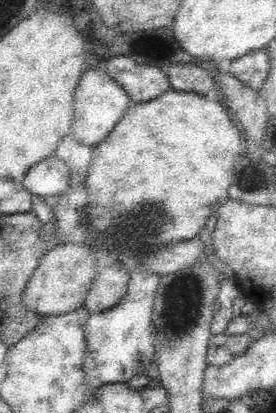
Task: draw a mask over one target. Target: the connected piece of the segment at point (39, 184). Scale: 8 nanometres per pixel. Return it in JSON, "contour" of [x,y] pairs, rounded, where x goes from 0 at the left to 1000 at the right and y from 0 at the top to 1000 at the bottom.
{"contour":[[[192,373],[105,407],[80,431],[80,446],[94,462],[163,479],[239,470],[261,455],[254,426],[254,409]]]}

